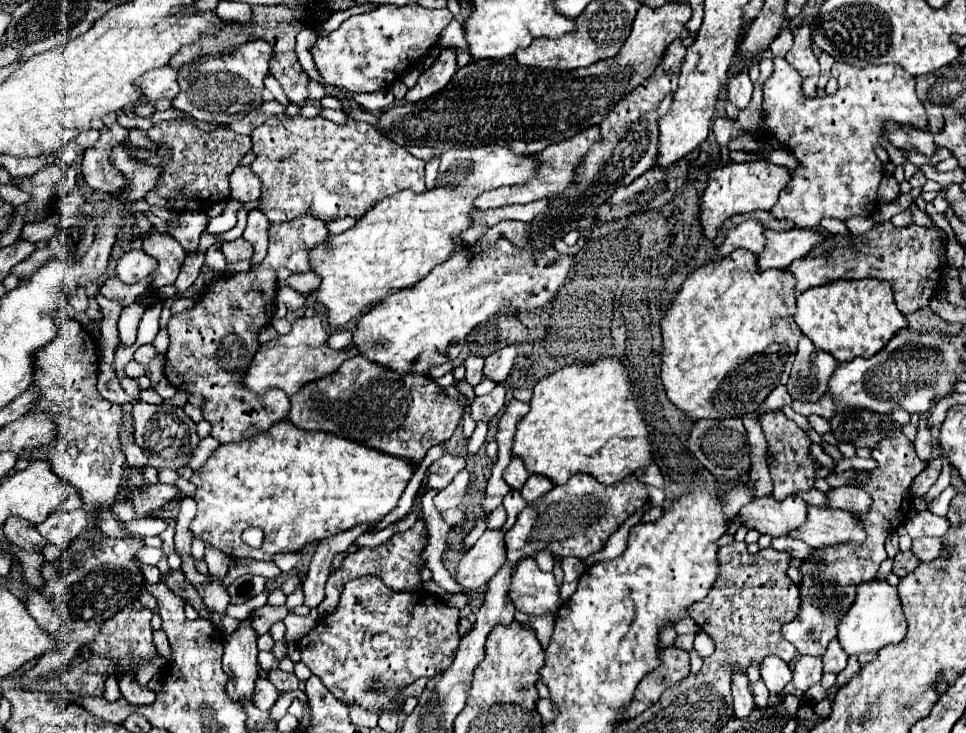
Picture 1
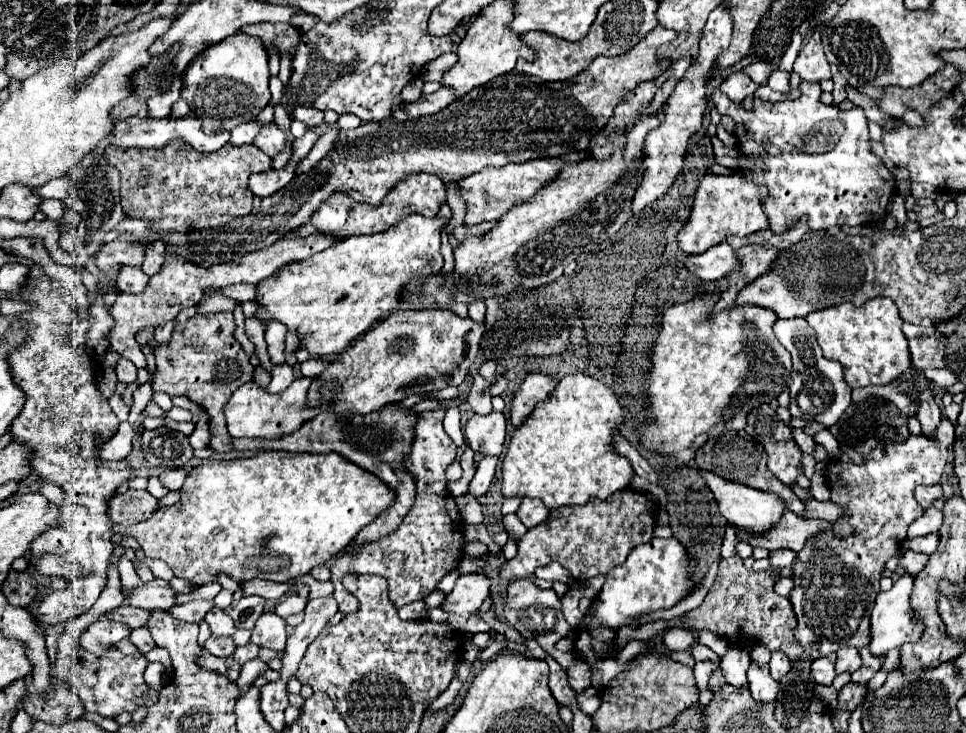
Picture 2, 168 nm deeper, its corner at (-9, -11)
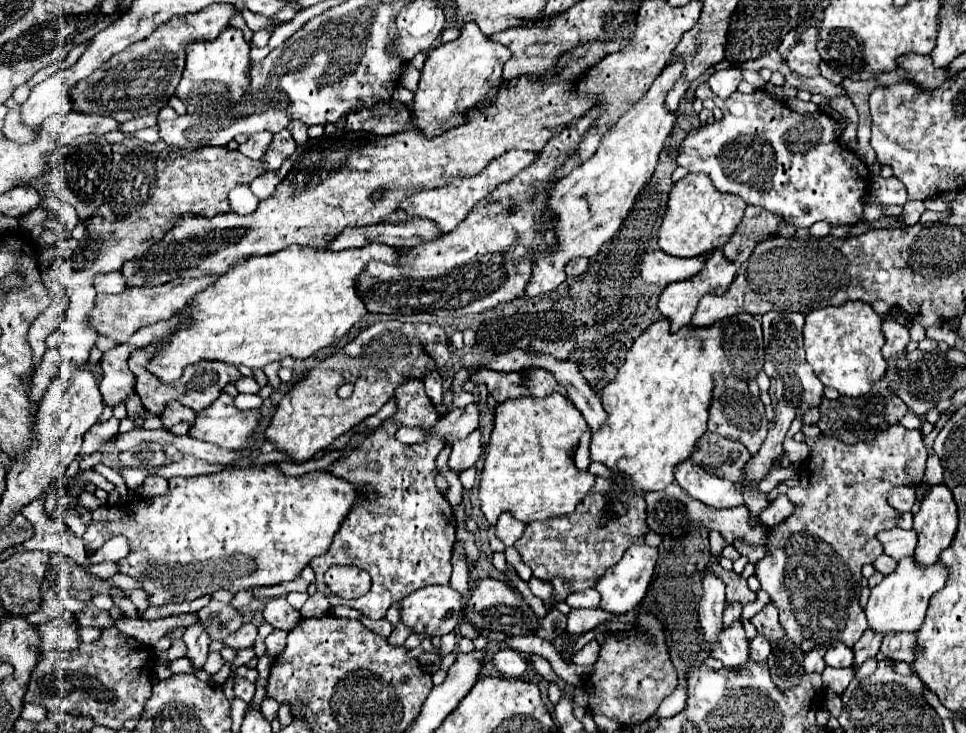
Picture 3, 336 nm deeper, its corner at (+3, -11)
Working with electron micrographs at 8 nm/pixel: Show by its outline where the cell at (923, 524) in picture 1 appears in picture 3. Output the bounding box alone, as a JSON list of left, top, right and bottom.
[878,528,916,560]

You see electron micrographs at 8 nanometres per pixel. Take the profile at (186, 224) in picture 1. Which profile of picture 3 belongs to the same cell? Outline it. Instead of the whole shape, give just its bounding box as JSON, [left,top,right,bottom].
[236,378,260,394]

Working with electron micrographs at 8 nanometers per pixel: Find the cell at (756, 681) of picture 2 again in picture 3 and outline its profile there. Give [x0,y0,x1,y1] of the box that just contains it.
[710,622,748,668]

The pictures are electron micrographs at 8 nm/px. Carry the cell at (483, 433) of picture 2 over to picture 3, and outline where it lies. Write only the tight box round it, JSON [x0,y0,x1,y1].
[448,430,482,472]

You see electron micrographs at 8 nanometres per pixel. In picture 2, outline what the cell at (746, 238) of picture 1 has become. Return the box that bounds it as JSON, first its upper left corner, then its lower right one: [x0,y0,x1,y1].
[684,242,740,282]

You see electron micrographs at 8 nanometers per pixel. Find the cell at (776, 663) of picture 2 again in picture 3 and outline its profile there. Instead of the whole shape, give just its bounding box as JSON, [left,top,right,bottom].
[748,636,770,662]

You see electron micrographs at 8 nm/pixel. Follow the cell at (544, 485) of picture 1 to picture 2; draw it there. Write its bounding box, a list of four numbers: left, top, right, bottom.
[516,498,550,528]

